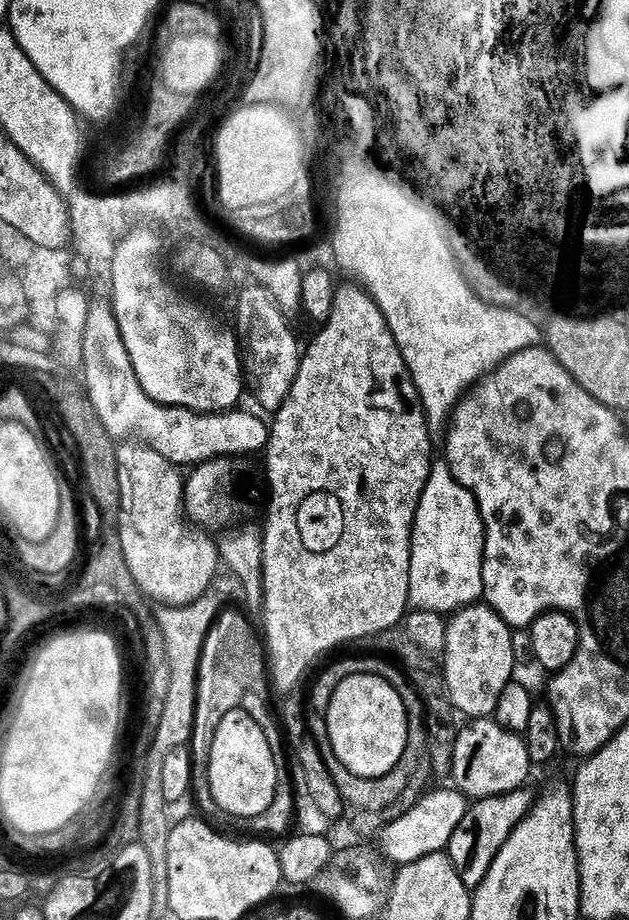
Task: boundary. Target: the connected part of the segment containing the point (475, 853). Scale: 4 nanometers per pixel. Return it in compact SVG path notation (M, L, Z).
M528 790L507 792L501 796L491 796L485 800L477 800L469 807L453 834L446 849L446 855L454 862L458 874L469 890L479 888L486 878L490 866L512 836L512 831L528 817L532 811L534 796Z

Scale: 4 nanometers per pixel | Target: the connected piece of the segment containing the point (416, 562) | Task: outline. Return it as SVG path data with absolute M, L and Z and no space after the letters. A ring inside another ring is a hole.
M433 463L432 473L426 484L426 490L420 499L420 506L416 511L416 524L412 528L412 557L410 558L410 594L408 595L411 607L422 612L439 612L441 614L455 614L461 608L470 608L485 599L484 595L484 519L476 501L476 495L466 486L462 486L448 469L447 463Z

